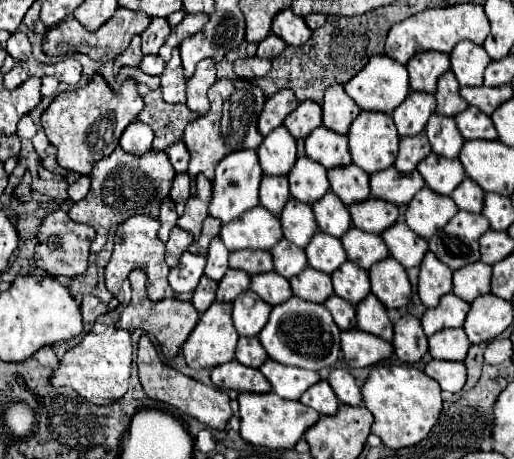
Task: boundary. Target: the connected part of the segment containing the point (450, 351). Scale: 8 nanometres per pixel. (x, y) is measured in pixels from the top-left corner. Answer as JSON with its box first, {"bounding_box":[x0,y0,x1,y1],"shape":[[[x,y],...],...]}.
{"bounding_box":[429,329,469,361],"shape":[[[441,329],[429,337],[429,355],[443,361],[463,361],[469,345],[463,329]]]}

